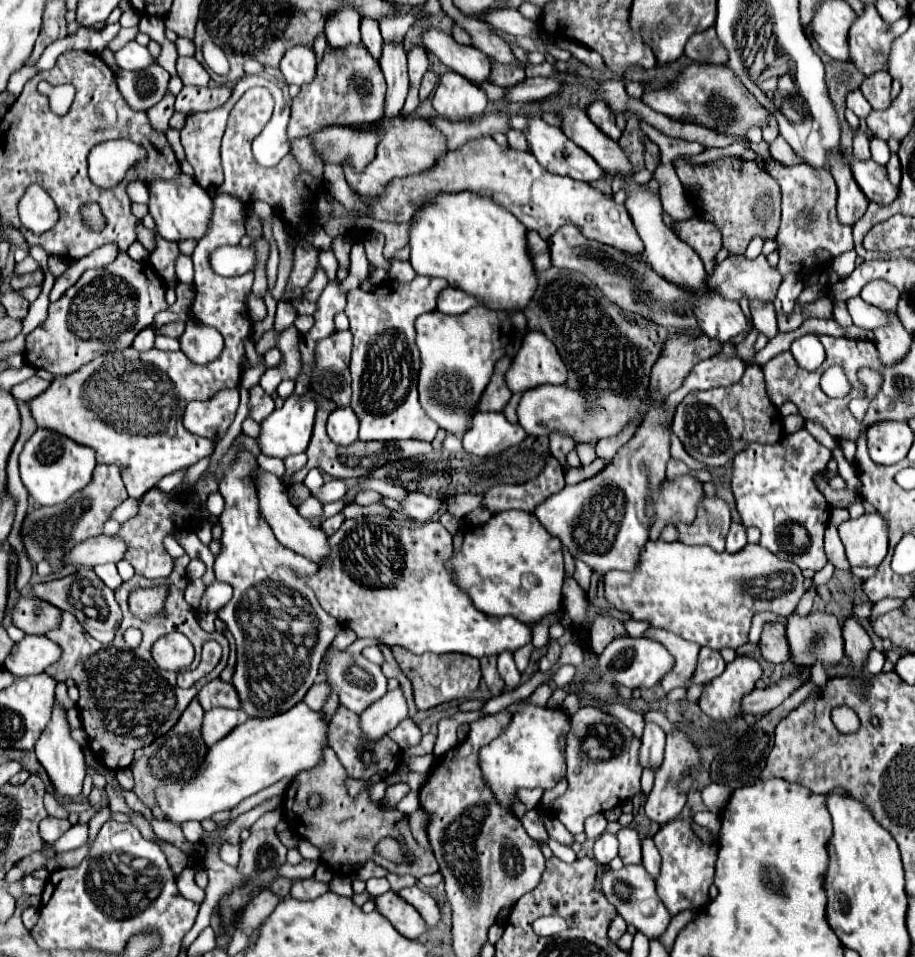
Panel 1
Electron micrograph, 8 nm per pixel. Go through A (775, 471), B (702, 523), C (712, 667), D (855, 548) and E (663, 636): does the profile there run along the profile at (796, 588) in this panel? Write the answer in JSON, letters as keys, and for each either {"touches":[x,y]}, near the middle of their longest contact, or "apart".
{"A":{"touches":[780,558]},"B":{"touches":[702,544]},"C":{"touches":[711,648]},"D":"apart","E":{"touches":[677,634]}}

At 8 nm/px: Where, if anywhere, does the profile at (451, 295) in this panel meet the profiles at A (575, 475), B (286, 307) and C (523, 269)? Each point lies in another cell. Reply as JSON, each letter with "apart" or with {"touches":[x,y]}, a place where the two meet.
{"A":"apart","B":"apart","C":{"touches":[468,293]}}

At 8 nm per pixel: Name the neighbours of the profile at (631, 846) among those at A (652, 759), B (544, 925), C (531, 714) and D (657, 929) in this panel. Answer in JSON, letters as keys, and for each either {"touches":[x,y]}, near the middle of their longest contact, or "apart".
{"A":"apart","B":"apart","C":"apart","D":{"touches":[633,863]}}

